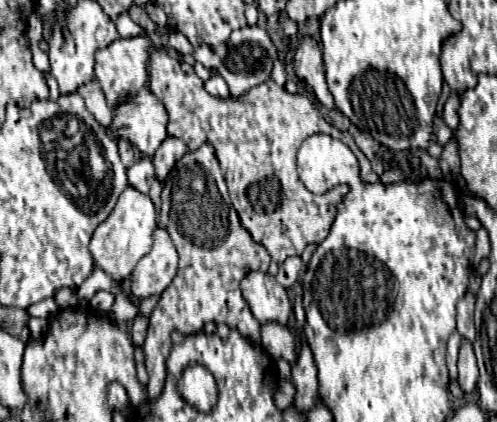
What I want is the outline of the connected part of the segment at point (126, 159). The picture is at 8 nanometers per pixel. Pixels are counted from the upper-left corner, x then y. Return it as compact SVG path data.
M120 139L120 141L118 141L118 149L120 149L120 159L122 159L122 163L124 163L124 167L132 167L132 165L134 165L134 161L136 161L136 157L134 157L134 149L132 149L132 145L130 145L128 141L124 141L124 139Z

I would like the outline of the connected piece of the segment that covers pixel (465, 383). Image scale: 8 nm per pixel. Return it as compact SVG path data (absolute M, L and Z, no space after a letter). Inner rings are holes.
M462 337L462 343L460 343L458 371L460 371L460 377L458 377L460 387L466 393L474 391L476 389L476 381L478 381L478 367L476 367L476 357L474 357L472 343L470 341L464 341L464 337Z

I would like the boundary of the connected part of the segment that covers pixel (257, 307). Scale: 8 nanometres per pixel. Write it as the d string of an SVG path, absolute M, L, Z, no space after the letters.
M252 271L242 279L240 289L252 315L260 325L270 321L276 321L280 325L288 323L292 303L288 299L286 289L278 285L278 281L272 275Z

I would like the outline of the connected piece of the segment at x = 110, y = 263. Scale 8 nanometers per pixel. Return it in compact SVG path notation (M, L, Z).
M126 187L122 195L118 197L118 203L114 205L112 213L102 221L90 243L88 251L92 253L94 267L108 273L116 283L122 283L128 279L136 267L136 263L152 249L152 235L156 231L156 209L148 195L142 195L140 191Z

